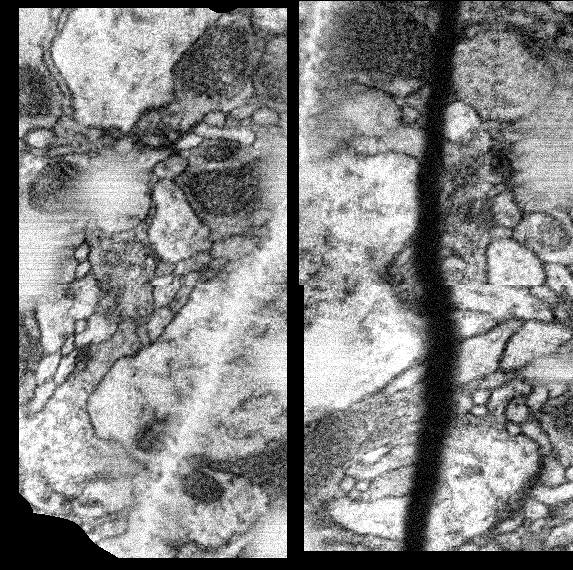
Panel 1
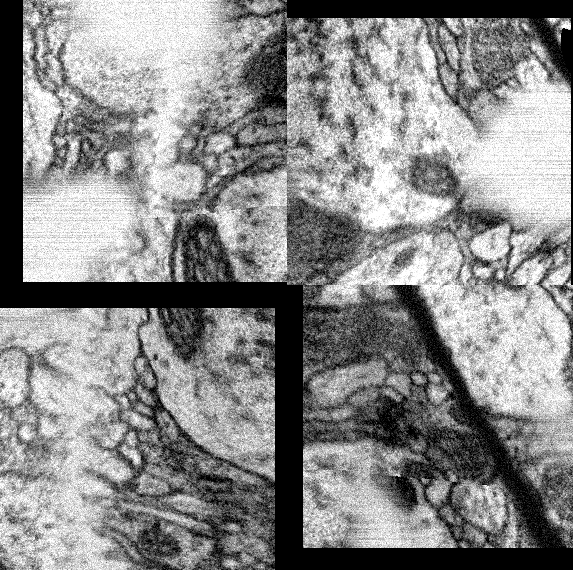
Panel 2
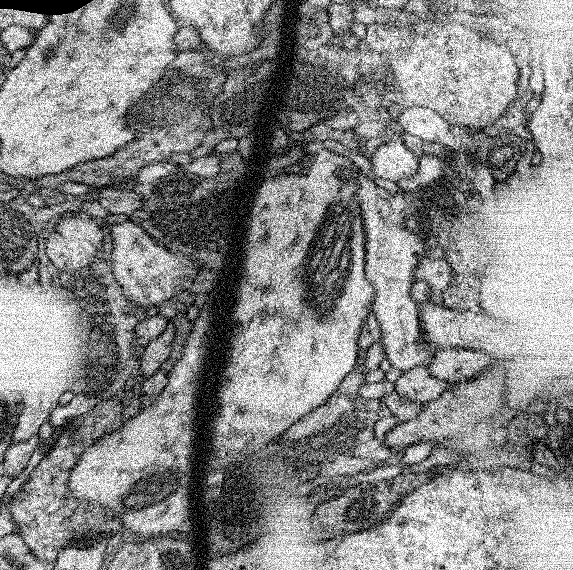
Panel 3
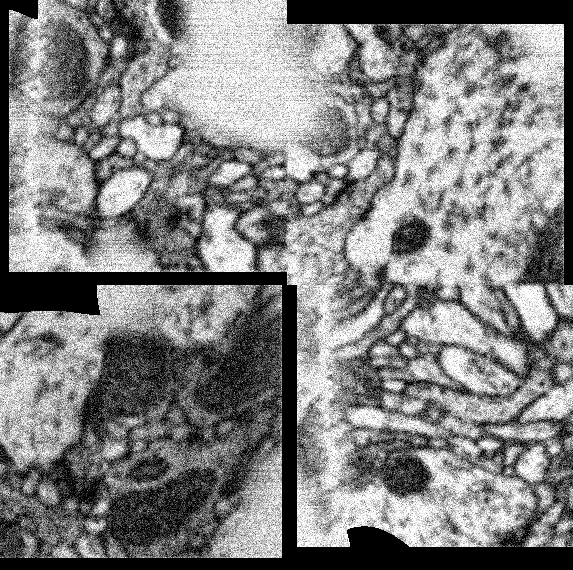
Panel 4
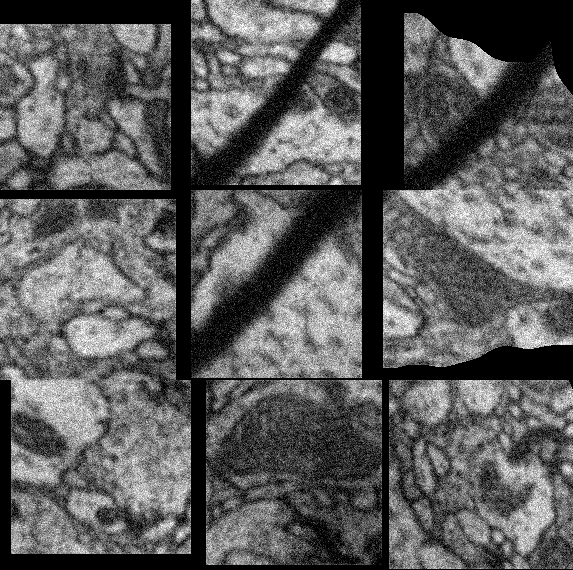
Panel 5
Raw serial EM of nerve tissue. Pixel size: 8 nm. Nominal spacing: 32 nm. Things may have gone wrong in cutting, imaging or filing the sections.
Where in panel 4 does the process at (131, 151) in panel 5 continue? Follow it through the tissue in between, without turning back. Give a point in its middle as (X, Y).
(450, 292)

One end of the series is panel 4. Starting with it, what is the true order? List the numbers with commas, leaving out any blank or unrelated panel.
4, 5, 1, 3, 2

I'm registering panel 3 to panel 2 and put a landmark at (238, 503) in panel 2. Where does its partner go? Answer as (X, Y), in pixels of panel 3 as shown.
(296, 465)

